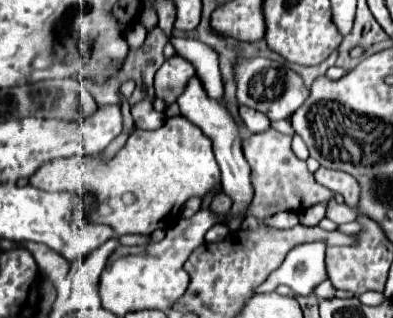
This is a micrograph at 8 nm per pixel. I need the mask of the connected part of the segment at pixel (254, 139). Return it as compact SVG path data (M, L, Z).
M275 129L249 135L243 141L243 153L247 157L247 163L251 165L251 183L255 185L255 209L251 209L249 215L263 219L279 211L297 211L297 207L311 207L335 197L331 189L315 181L307 163L293 153L291 137Z

